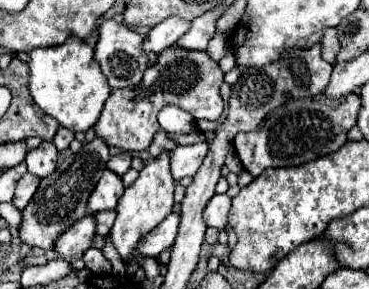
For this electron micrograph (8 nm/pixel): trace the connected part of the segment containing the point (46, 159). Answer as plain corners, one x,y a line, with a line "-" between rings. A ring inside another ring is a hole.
45,141
41,143
37,149
31,149
27,153
27,171
37,175
37,177
47,177
49,173
55,171
55,163
57,163
57,149
53,143

